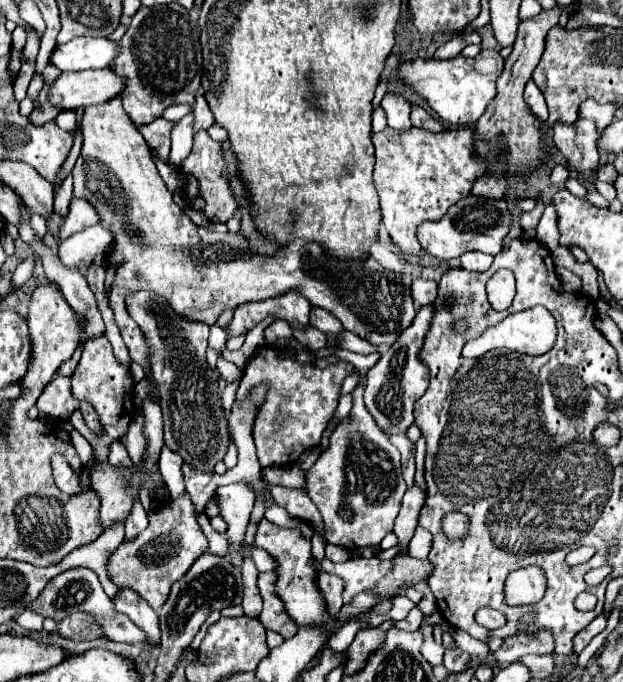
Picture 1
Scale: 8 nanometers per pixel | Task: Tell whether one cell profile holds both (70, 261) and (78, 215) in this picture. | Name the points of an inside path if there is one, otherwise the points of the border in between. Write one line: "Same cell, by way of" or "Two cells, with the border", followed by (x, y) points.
Two cells, with the border (61, 238), (66, 239), (68, 236), (84, 231), (86, 228), (92, 227), (96, 224), (100, 224)

